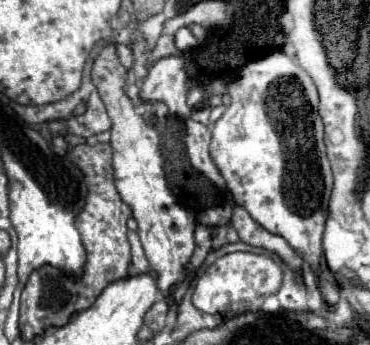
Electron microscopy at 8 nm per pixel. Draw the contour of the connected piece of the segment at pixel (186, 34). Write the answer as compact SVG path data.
M183 26L183 28L179 28L177 34L175 34L175 44L177 44L177 48L187 50L187 48L197 46L197 40L195 40L195 36L189 32L189 28Z

